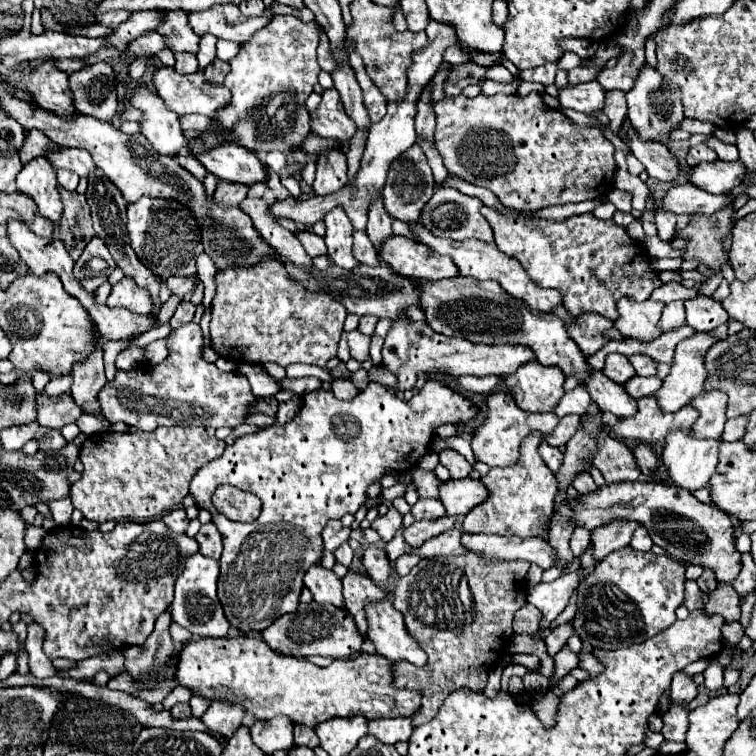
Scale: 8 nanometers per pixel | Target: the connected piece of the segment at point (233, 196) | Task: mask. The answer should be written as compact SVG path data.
M219 181L217 189L215 189L215 203L217 205L235 205L237 207L247 197L247 189L249 187L245 187L245 185Z

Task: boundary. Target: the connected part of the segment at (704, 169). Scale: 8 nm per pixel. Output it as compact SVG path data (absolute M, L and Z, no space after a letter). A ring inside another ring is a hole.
M713 161L697 167L687 167L687 181L691 185L699 185L709 193L729 193L735 185L741 183L745 173L745 165L741 161Z

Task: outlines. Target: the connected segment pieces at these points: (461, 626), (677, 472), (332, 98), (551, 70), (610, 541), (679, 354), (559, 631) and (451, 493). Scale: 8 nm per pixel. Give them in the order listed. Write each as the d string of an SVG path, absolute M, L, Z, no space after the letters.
M465 553L461 557L449 557L449 559L421 559L409 575L399 577L391 601L397 611L403 613L405 625L409 635L421 645L421 649L427 653L427 665L415 667L407 661L393 663L393 687L395 689L415 689L421 693L421 709L411 717L413 727L419 727L423 723L429 723L445 697L453 693L459 687L469 687L473 691L483 691L487 683L487 671L491 665L495 665L499 651L503 645L507 645L513 637L513 615L517 609L521 609L527 603L525 593L525 573L529 563L521 561L499 561L497 565L481 561L473 553Z
M675 429L665 441L661 461L671 481L691 493L705 487L717 465L719 441L693 439L689 429Z
M327 89L317 111L311 113L311 131L319 137L331 137L337 141L349 141L355 135L355 125L347 117L337 89Z
M557 61L553 63L545 63L537 69L525 69L519 73L519 77L523 81L537 81L537 83L543 83L543 85L551 85L555 81L555 71L557 71Z
M611 521L609 525L595 529L591 533L595 559L601 561L611 551L627 547L631 541L631 535L635 533L637 527L641 527L641 525L637 525L637 521Z
M695 333L693 337L687 337L681 343L677 343L675 357L673 357L673 363L671 363L671 371L663 379L661 389L657 389L657 393L653 393L665 413L679 411L681 407L685 407L687 403L691 403L691 399L697 397L703 391L703 381L707 377L707 371L703 367L703 357L705 357L707 349L713 343L715 343L715 337L711 337L709 333Z
M565 621L561 623L559 627L555 627L547 637L545 637L545 643L547 643L547 651L549 655L555 655L565 643L567 643L567 637L573 635L573 621Z
M471 477L457 481L449 479L439 485L439 501L449 515L467 515L475 505L485 501L485 497L485 487Z

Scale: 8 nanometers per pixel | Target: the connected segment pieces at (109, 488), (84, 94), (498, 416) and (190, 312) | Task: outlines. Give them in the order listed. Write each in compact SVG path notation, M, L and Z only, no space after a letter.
M161 427L151 433L115 433L105 431L85 439L79 459L83 461L83 477L71 485L73 507L83 513L83 517L103 523L103 521L149 521L159 517L163 511L171 511L181 505L181 499L189 495L191 477L209 461L221 457L225 451L225 441L209 437L205 427Z
M105 61L87 65L85 69L69 75L75 109L99 121L111 121L119 115L117 85L117 75Z
M497 391L485 397L485 419L481 421L481 425L473 431L471 435L471 447L473 453L477 457L477 461L487 463L489 467L503 467L503 465L513 465L519 457L519 443L523 441L525 435L529 435L529 431L543 431L545 435L549 435L555 425L559 423L559 419L553 413L525 413L521 411L513 397L507 391Z
M181 301L179 303L179 307L175 309L175 313L173 313L173 317L171 317L171 329L177 329L177 327L181 327L181 325L185 325L185 323L189 323L191 319L193 319L193 315L195 315L195 311L197 311L197 305L195 303L191 303L191 301Z

